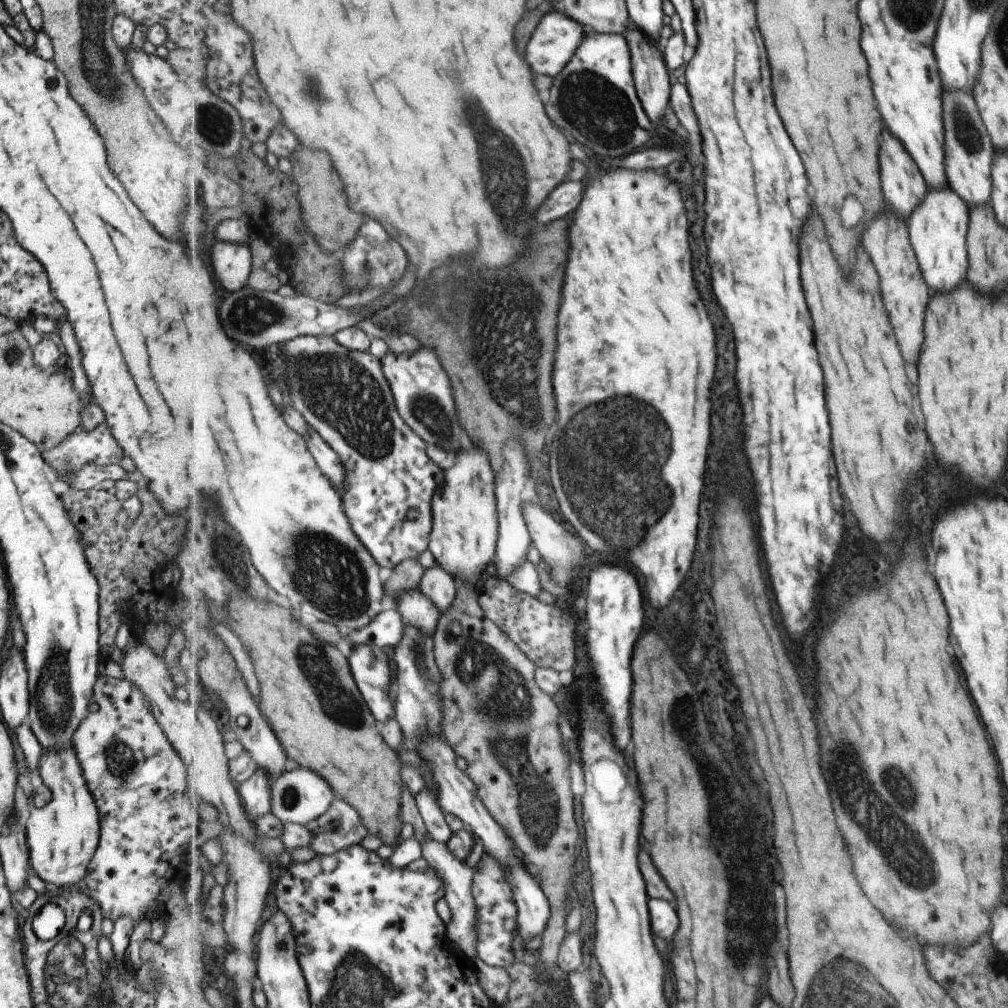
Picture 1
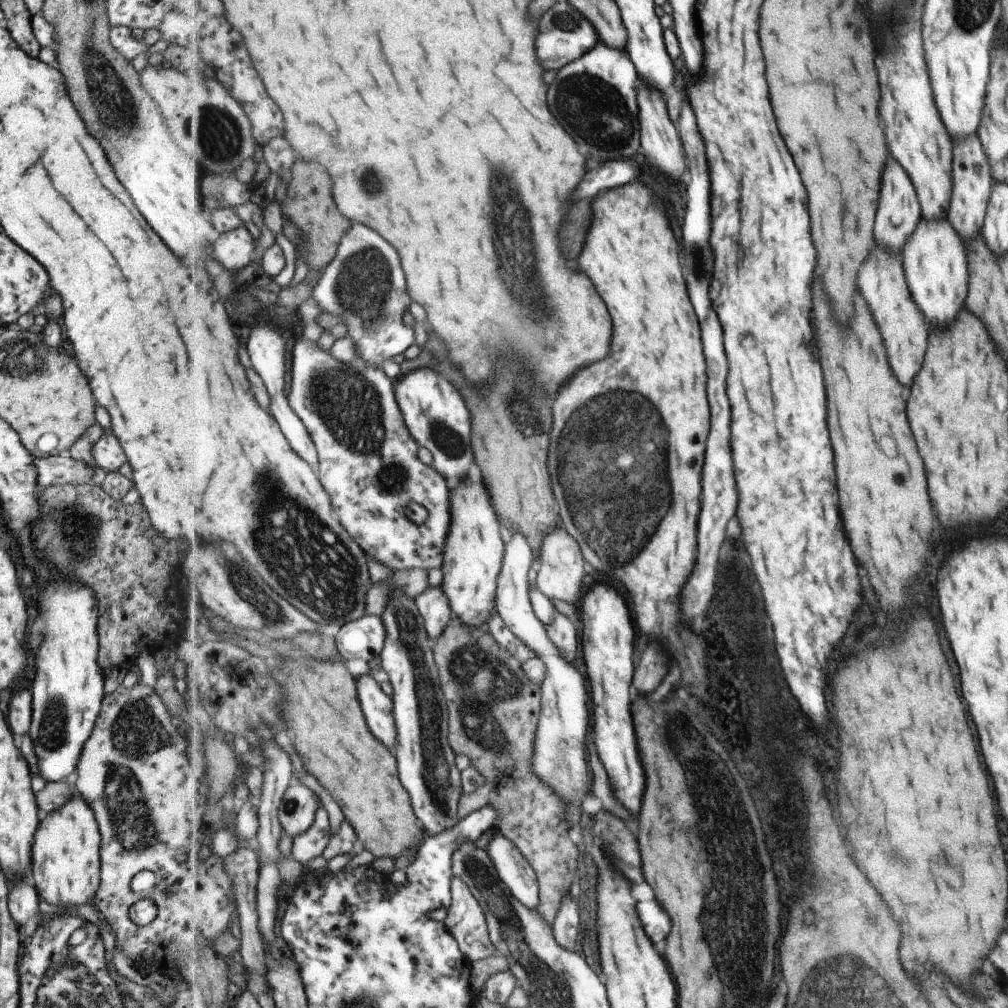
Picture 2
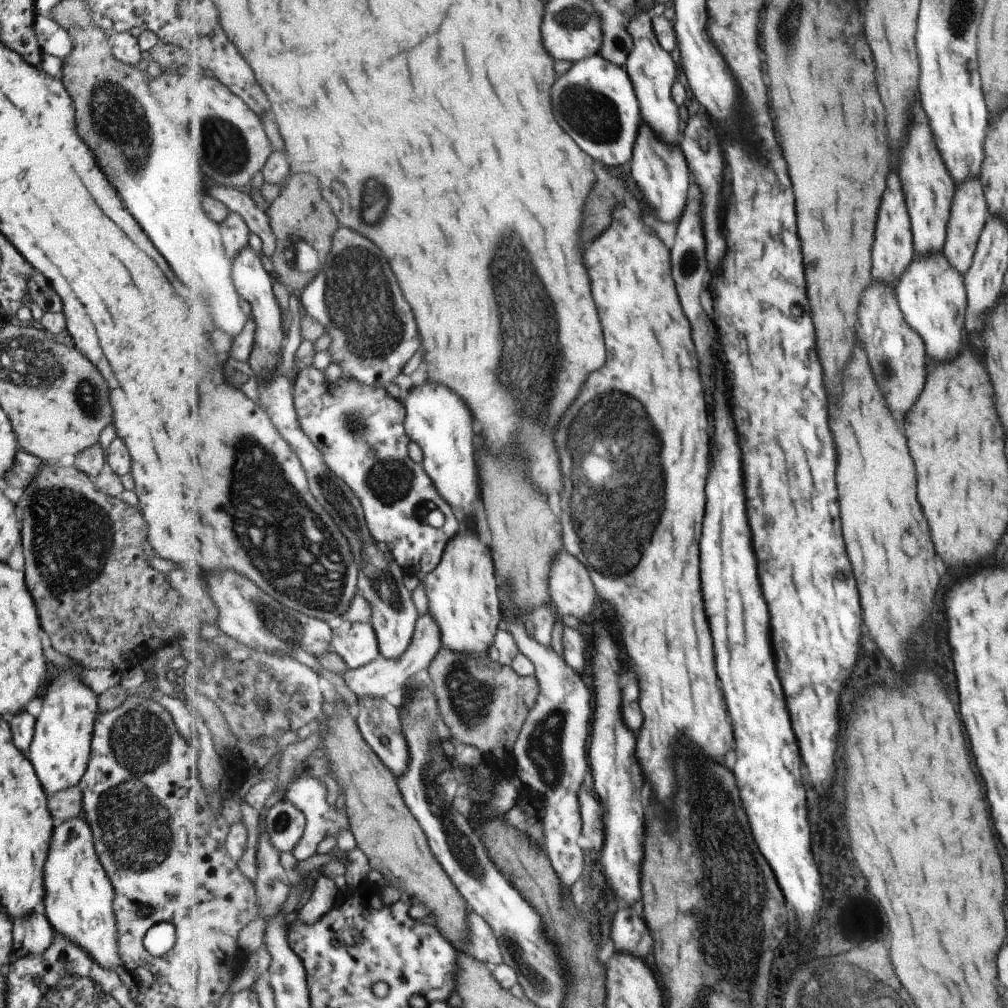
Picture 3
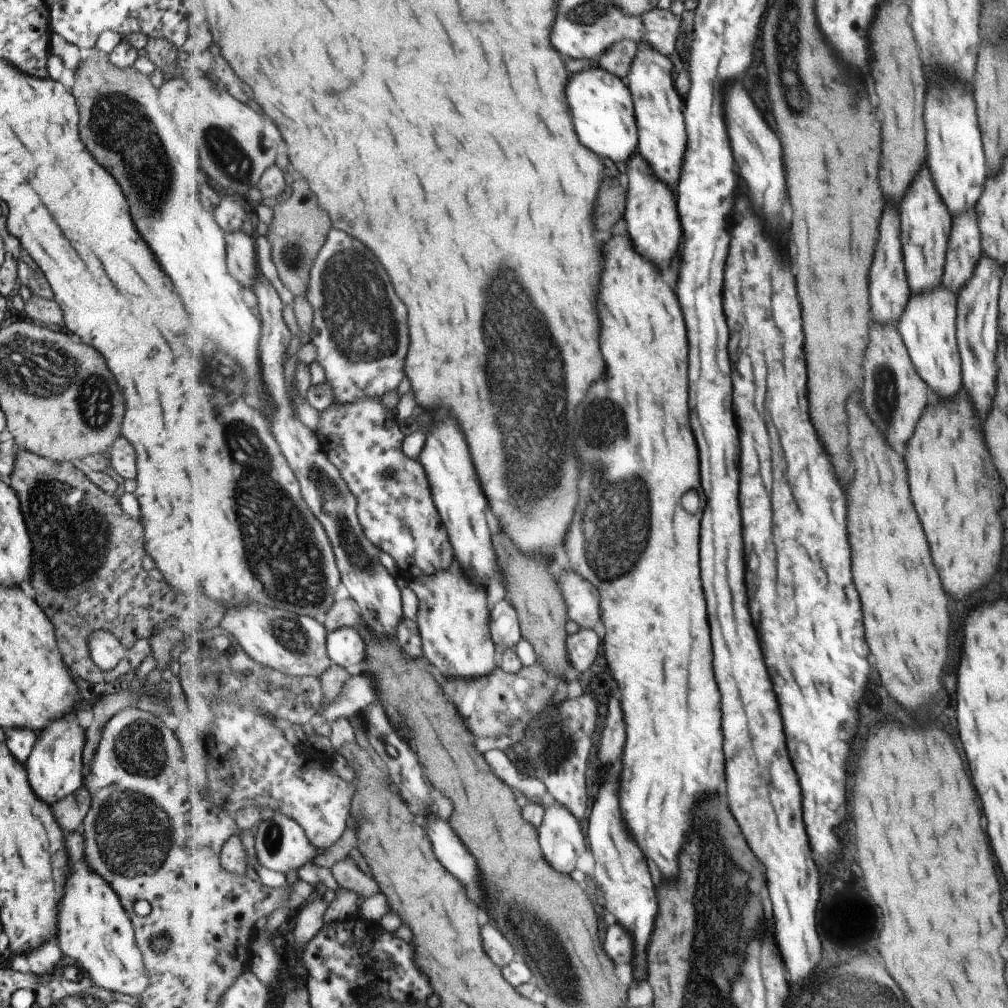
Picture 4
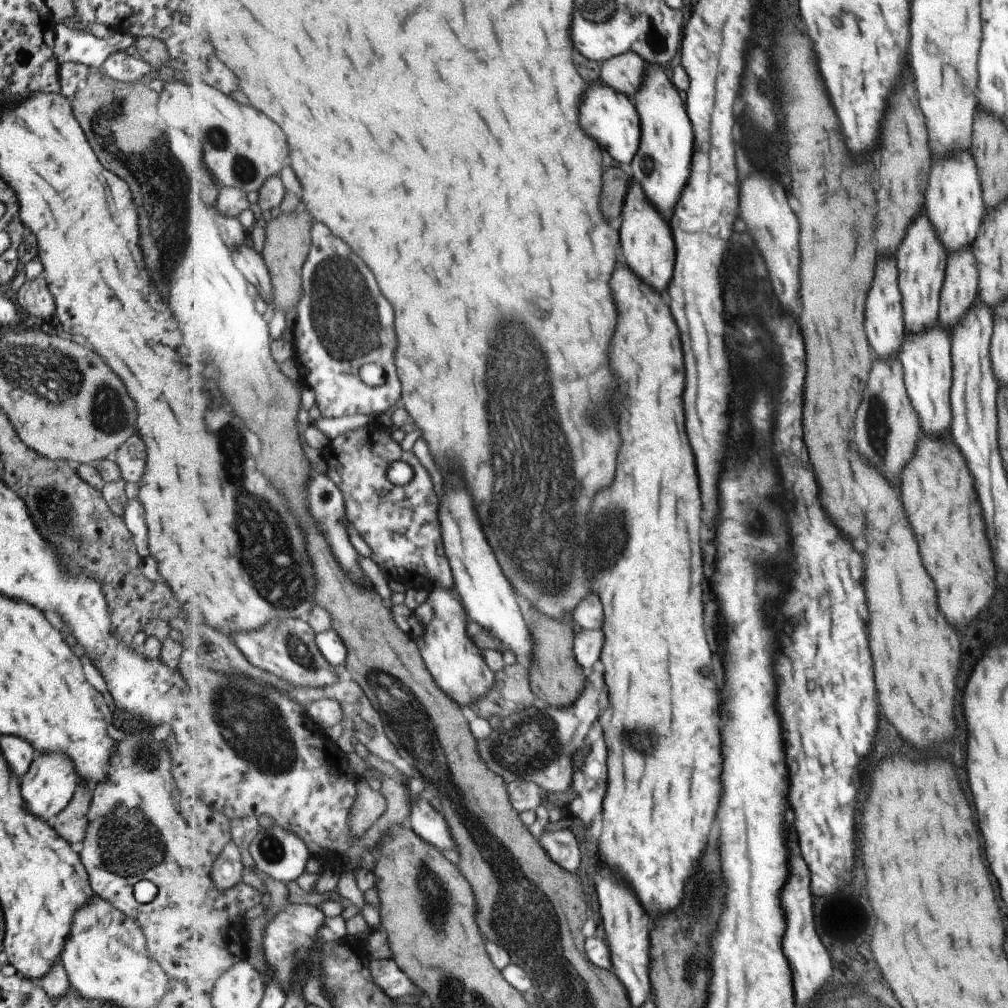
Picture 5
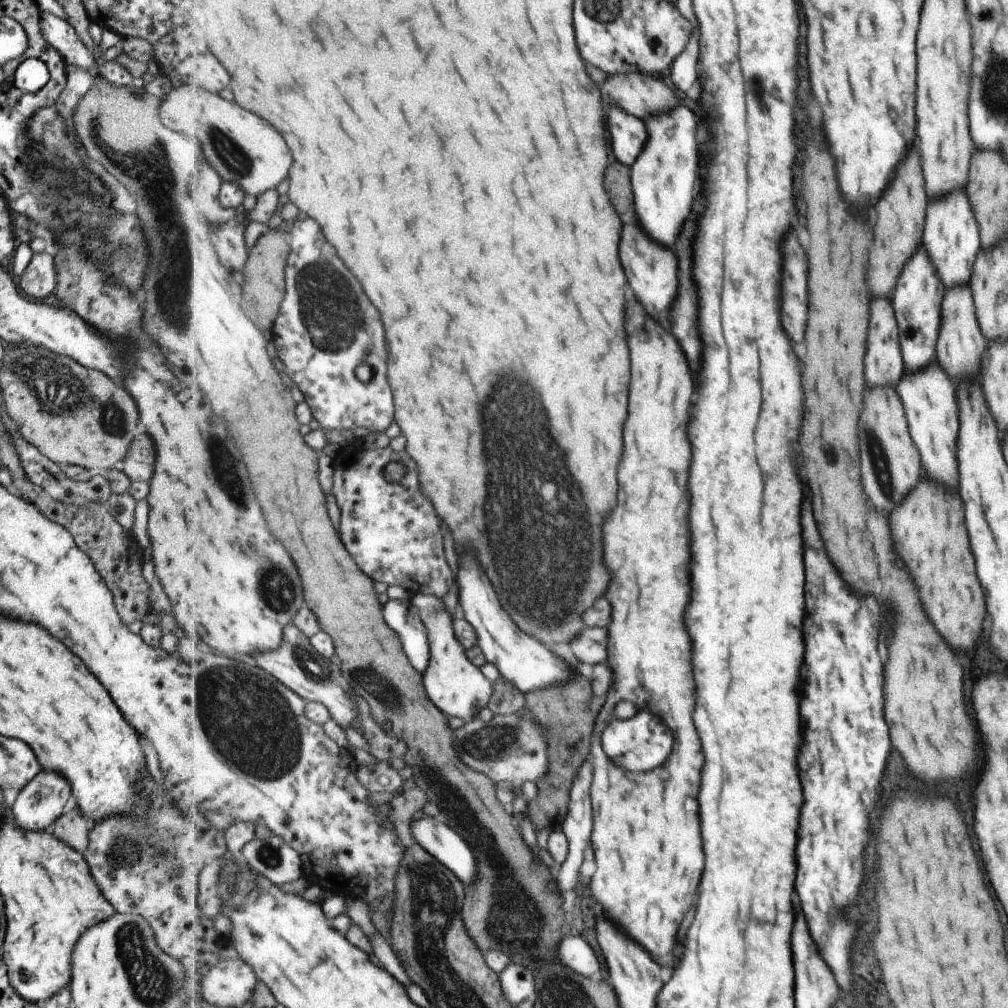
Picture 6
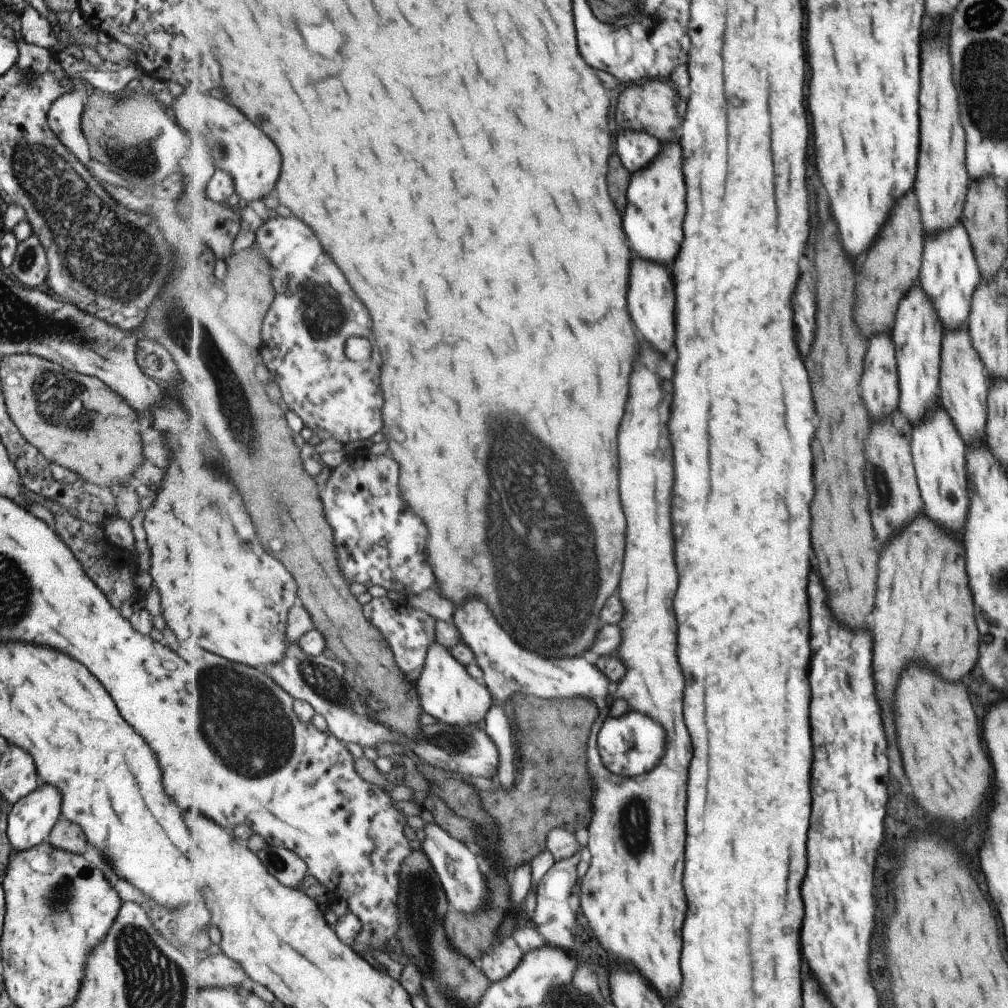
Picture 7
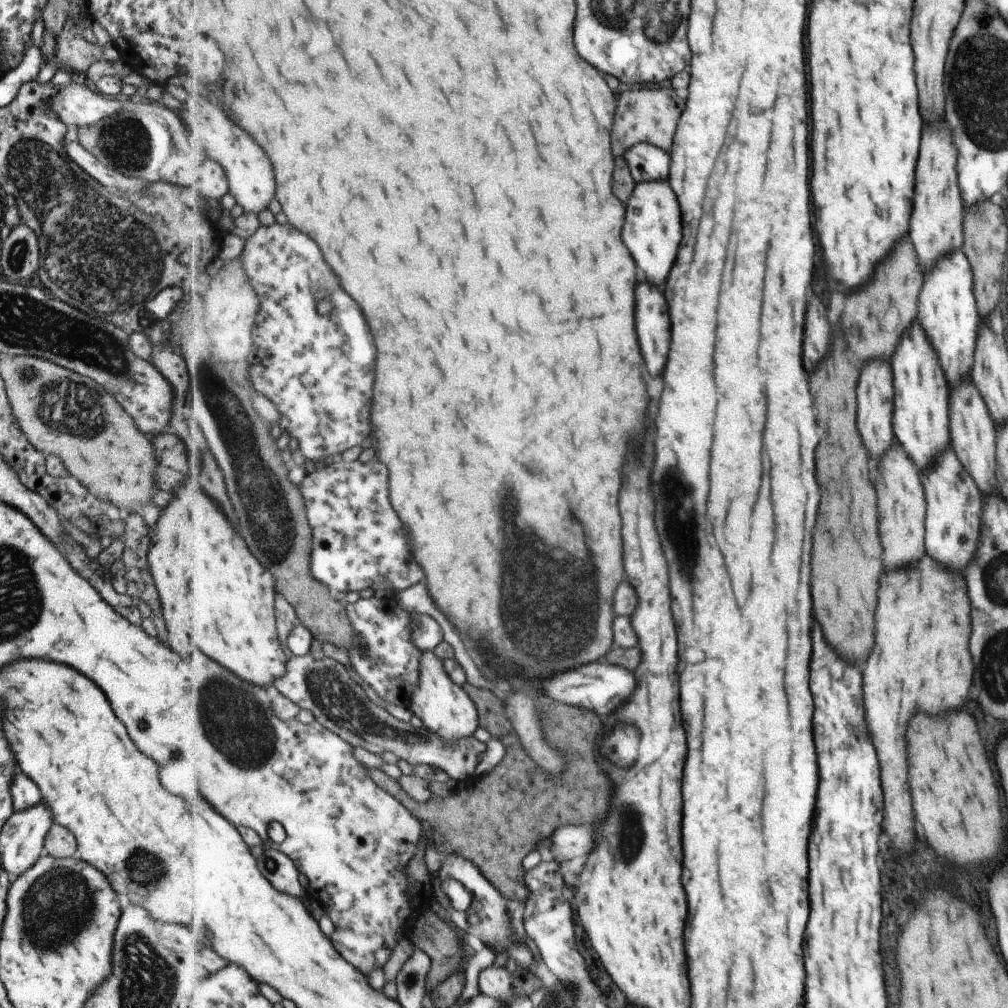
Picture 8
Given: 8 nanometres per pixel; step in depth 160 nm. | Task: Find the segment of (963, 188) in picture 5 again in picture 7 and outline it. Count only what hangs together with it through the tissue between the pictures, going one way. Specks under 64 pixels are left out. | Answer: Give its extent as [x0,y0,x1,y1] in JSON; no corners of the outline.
[920,223,979,329]

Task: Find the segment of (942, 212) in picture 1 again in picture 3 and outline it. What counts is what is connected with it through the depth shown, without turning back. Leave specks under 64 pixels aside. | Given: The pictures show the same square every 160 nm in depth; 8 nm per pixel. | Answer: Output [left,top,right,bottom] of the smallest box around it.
[895,251,965,362]

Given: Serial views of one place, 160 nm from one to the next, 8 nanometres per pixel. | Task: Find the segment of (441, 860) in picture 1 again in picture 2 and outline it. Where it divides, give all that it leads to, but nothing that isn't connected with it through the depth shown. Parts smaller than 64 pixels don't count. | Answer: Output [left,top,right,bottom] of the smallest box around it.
[445,875,498,962]

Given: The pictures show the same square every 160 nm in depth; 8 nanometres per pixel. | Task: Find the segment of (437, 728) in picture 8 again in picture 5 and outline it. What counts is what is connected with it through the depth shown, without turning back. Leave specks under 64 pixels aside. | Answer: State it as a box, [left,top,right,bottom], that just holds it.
[414,587,496,706]

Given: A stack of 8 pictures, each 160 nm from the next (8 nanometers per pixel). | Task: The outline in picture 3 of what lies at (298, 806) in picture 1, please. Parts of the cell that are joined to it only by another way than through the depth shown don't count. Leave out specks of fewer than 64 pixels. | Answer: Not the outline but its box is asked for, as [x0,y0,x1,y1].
[268,799,307,852]

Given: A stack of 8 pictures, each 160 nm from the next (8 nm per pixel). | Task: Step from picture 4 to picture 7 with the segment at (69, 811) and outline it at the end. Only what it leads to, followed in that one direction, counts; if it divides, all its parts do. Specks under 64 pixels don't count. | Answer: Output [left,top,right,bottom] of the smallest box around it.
[46,816,87,855]

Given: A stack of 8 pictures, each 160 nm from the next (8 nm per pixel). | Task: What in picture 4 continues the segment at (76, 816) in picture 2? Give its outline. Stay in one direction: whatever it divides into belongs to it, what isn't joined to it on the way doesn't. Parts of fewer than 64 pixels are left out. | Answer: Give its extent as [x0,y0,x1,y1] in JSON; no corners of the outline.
[56,831,149,998]

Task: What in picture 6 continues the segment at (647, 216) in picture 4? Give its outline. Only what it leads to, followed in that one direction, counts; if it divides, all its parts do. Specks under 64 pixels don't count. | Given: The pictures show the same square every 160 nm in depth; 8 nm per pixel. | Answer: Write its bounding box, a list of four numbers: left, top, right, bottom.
[621,223,679,318]

